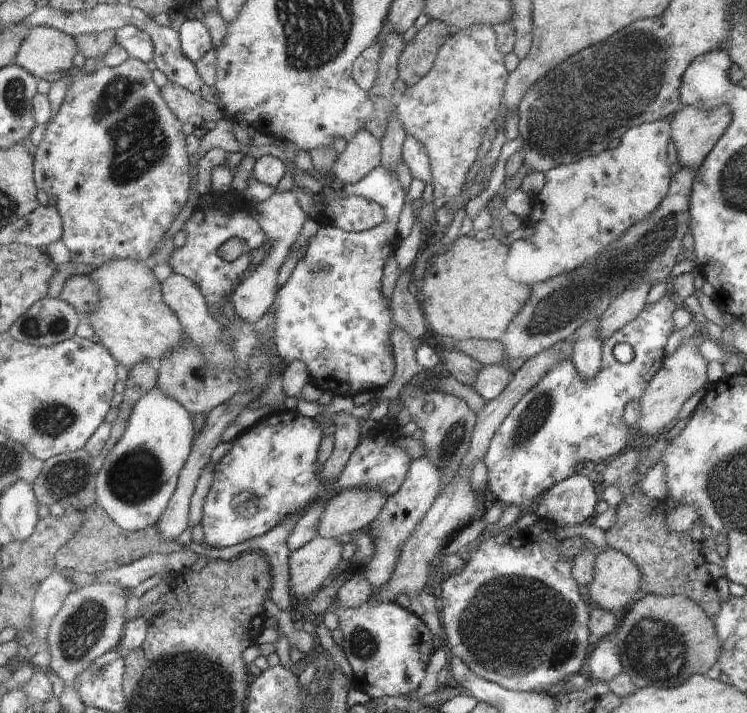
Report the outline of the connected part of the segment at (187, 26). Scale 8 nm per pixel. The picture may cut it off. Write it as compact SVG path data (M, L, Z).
M198 19L186 21L179 30L183 42L183 51L190 60L198 64L215 48L213 33L208 25Z

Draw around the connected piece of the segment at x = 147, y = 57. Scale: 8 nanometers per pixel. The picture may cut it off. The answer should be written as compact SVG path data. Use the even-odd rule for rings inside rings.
M124 25L116 31L115 37L116 42L129 50L133 58L147 63L155 60L156 45L153 36L139 26Z

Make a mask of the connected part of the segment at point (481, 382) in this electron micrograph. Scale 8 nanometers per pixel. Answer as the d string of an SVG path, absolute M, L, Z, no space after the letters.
M485 365L478 373L477 379L474 381L472 388L484 400L494 400L512 382L515 372L504 365Z

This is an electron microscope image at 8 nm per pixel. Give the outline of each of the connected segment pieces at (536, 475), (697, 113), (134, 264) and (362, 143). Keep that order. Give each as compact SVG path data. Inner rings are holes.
M670 292L666 296L662 297L659 302L650 307L645 307L645 309L634 319L632 322L623 326L617 333L614 333L614 336L611 336L609 339L606 339L603 342L601 348L601 361L602 366L598 371L598 374L591 381L584 381L583 378L577 373L576 368L572 364L572 361L564 361L563 363L557 364L550 372L546 373L546 376L543 376L543 379L536 385L533 386L512 408L508 413L508 416L497 426L496 432L493 434L492 440L488 445L486 454L483 456L484 464L486 464L488 472L488 481L486 488L496 496L499 500L499 503L504 506L519 506L520 510L525 514L531 514L534 512L536 514L537 509L539 508L538 498L541 498L542 494L546 493L551 487L556 483L567 479L568 477L574 476L576 474L576 465L580 464L581 460L585 462L604 460L608 456L614 456L622 452L622 448L627 445L628 438L630 438L630 429L629 426L624 423L624 407L628 402L633 400L639 400L642 396L644 390L646 390L647 384L652 380L652 377L660 370L662 366L664 354L664 346L668 342L668 338L674 332L674 325L671 319L672 313L676 310L677 306L680 303L674 298ZM620 342L626 342L632 346L634 350L634 358L628 364L620 363L614 357L614 346Z
M726 106L711 110L698 110L694 107L683 107L669 119L671 140L677 152L677 161L682 167L688 167L696 172L708 153L714 148L722 133L731 121L730 109Z
M116 259L96 268L90 276L101 286L101 310L88 315L101 342L128 372L145 361L168 359L186 340L178 313L165 299L163 282L148 262Z
M363 129L339 156L335 172L345 185L355 185L382 166L383 142L368 129Z

